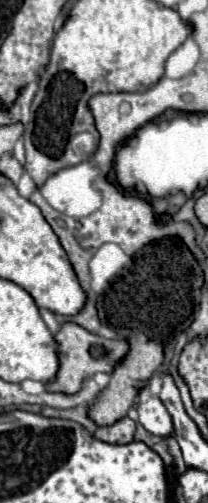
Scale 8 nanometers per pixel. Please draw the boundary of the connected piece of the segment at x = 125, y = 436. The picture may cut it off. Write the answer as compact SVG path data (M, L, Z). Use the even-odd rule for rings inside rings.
M124 416L124 418L120 418L118 422L114 422L110 426L100 426L94 432L94 436L98 440L110 442L110 444L128 444L128 442L134 440L134 428L136 428L134 420Z

